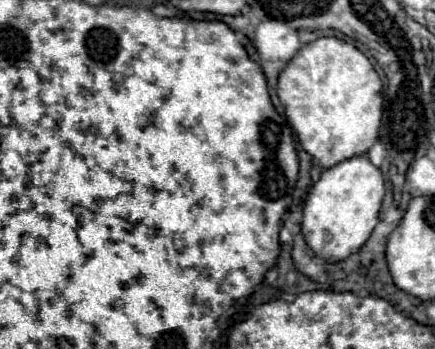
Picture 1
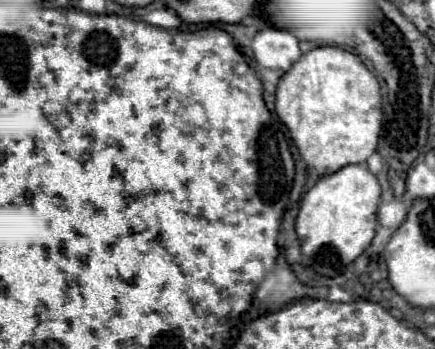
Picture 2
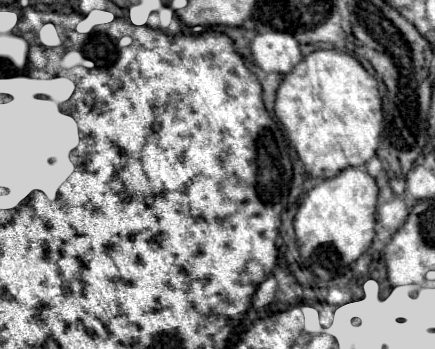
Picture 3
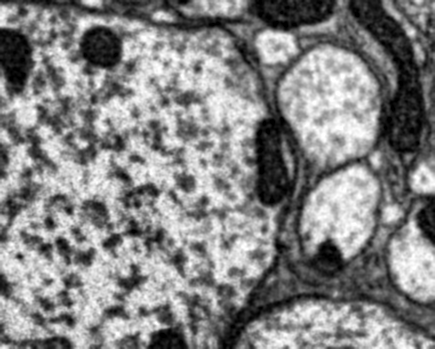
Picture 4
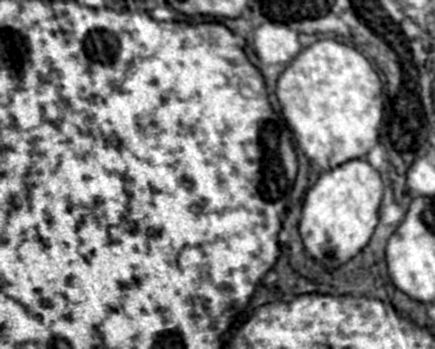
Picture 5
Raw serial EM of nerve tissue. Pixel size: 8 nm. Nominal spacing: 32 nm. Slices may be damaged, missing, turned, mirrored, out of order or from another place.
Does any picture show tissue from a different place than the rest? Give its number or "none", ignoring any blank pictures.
none

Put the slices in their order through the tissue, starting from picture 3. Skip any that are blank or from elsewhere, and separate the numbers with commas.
3, 2, 4, 5, 1

